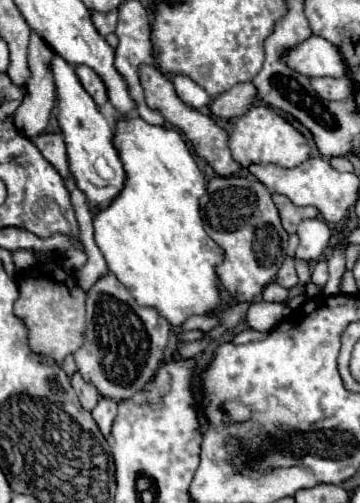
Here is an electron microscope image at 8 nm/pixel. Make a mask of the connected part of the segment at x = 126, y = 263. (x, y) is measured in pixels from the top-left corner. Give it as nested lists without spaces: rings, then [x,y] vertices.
[[[140,117],[118,119],[114,145],[126,171],[126,185],[108,209],[94,215],[94,239],[100,247],[108,269],[130,291],[142,307],[152,307],[170,325],[180,327],[192,315],[210,315],[222,309],[220,279],[216,267],[224,259],[224,251],[206,235],[200,217],[200,197],[206,191],[206,179],[198,169],[182,135],[170,127],[148,125]]]

